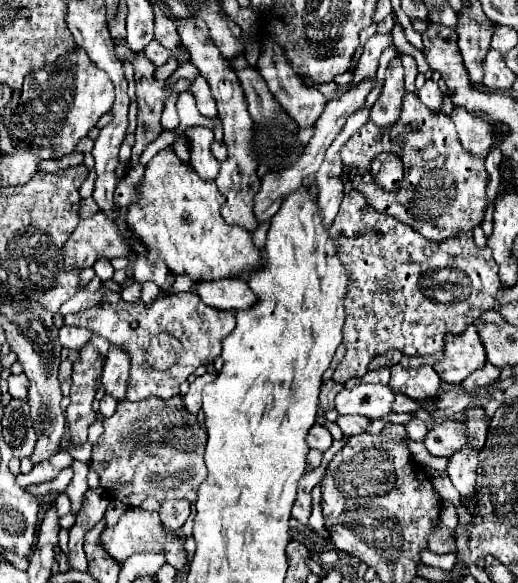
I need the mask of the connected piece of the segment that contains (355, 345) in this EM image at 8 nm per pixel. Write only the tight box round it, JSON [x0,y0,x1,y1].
[330,191,500,383]

